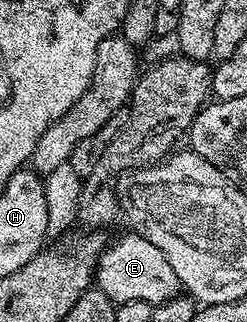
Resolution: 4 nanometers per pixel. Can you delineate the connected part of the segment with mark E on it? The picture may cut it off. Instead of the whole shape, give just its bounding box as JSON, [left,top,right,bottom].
[95,232,182,304]

